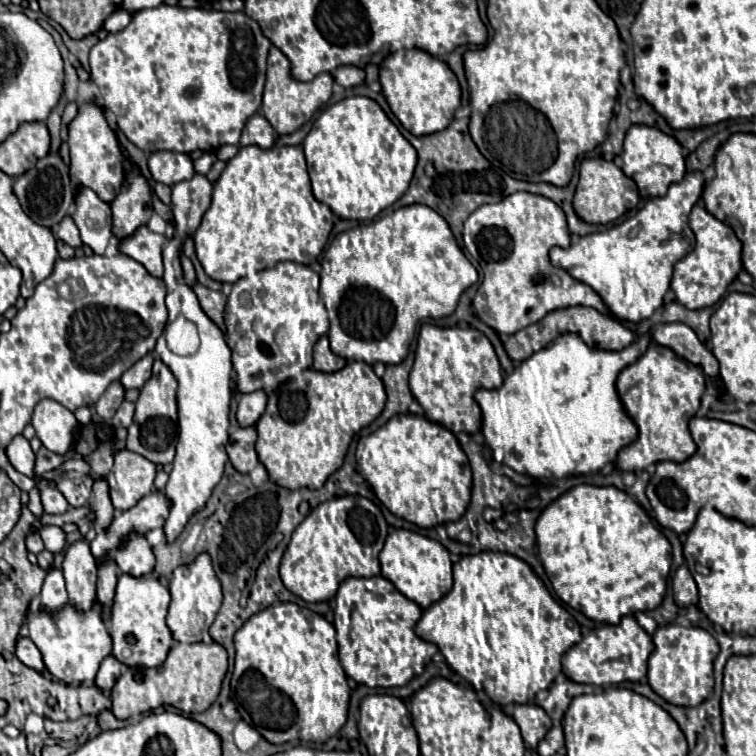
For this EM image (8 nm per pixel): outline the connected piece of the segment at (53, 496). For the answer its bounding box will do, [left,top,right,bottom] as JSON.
[41,485,69,513]

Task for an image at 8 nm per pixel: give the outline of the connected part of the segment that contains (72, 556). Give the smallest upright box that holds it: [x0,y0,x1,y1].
[63,539,97,609]

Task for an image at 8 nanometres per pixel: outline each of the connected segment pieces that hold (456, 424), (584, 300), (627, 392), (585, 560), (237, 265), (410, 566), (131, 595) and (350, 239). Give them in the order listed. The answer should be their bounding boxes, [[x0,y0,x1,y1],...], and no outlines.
[[409,323,503,433],[463,191,613,333],[617,343,705,471],[535,485,671,625],[193,145,333,283],[379,529,453,609],[109,575,173,667],[321,205,477,363]]

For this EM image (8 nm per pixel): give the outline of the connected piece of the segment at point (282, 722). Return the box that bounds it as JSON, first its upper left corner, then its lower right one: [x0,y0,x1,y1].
[231,603,350,743]

